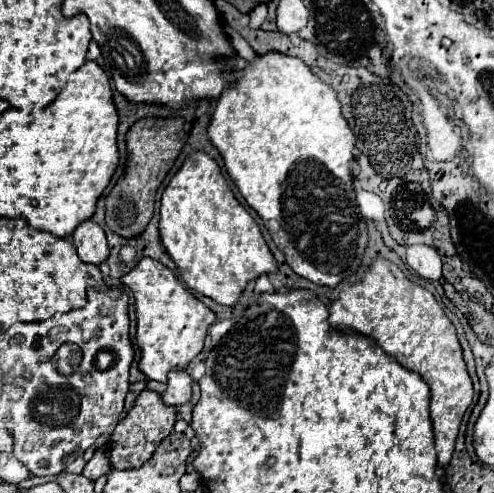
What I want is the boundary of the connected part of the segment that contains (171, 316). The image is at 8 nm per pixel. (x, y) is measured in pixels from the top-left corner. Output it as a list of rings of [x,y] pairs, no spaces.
[[[143,258],[121,282],[135,294],[137,310],[137,344],[141,348],[139,370],[157,382],[167,382],[167,372],[185,370],[187,364],[203,350],[209,326],[215,322],[213,310],[197,300],[187,286],[161,262]]]

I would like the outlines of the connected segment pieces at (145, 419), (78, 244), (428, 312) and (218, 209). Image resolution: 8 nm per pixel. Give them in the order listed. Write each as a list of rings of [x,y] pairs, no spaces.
[[[143,390],[137,396],[137,400],[135,400],[133,408],[129,410],[129,414],[115,426],[115,432],[113,432],[111,442],[109,442],[111,466],[117,468],[117,470],[129,470],[129,468],[143,466],[153,456],[159,442],[173,432],[175,418],[177,418],[175,408],[163,404],[163,400],[157,392]]]
[[[85,220],[83,224],[77,226],[77,230],[73,232],[73,244],[79,252],[79,258],[87,264],[99,266],[109,256],[109,246],[107,246],[105,232],[93,220]]]
[[[375,260],[363,282],[343,288],[339,300],[329,308],[329,322],[339,332],[355,332],[373,338],[385,354],[393,356],[407,370],[417,372],[431,388],[431,420],[435,432],[437,462],[449,464],[461,418],[473,400],[473,384],[463,362],[455,326],[437,304],[435,296],[411,282],[393,262]]]
[[[205,152],[189,154],[185,164],[181,166],[181,170],[173,176],[169,186],[165,188],[163,198],[161,198],[159,230],[161,230],[161,242],[163,242],[165,250],[169,252],[169,256],[173,258],[173,262],[177,264],[185,284],[191,290],[195,290],[219,304],[235,306],[249,280],[255,280],[261,274],[277,272],[277,262],[257,226],[257,222],[235,198],[233,190],[229,188],[227,180],[223,178],[219,166],[217,166],[217,162],[213,158],[209,158]]]

